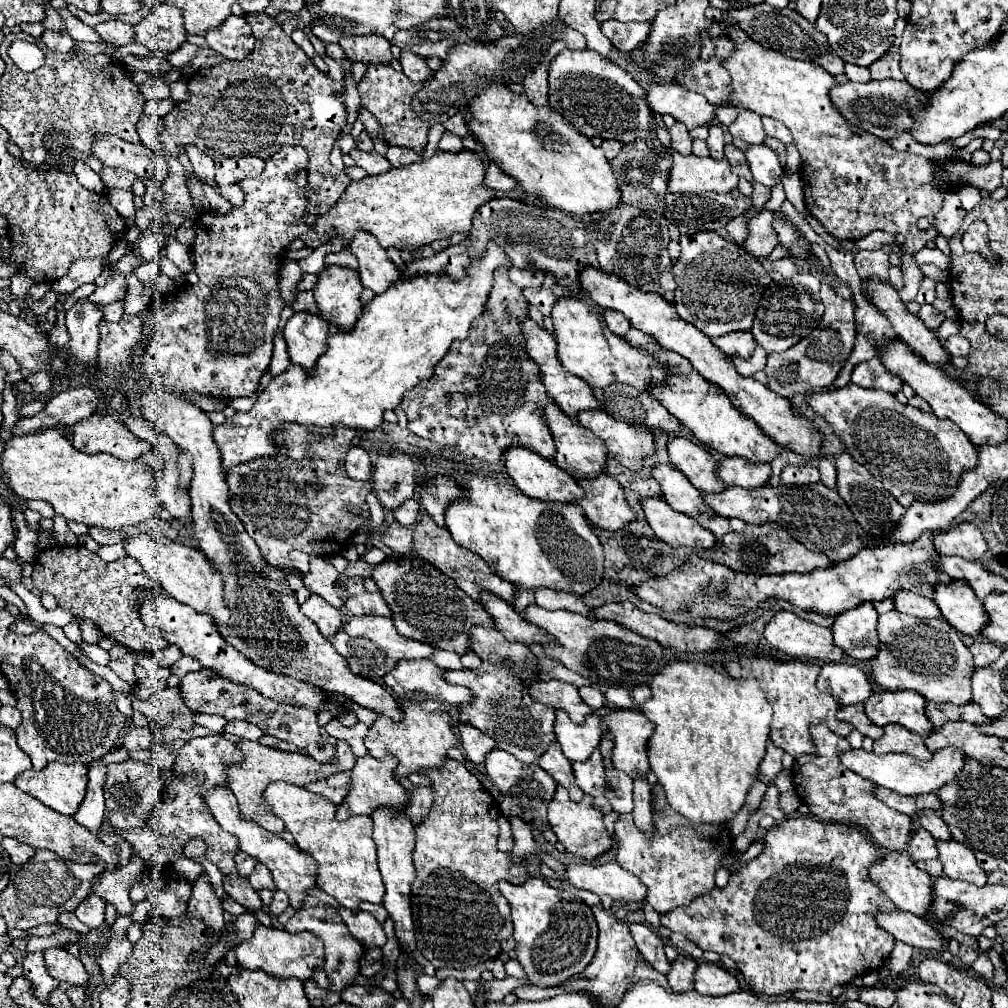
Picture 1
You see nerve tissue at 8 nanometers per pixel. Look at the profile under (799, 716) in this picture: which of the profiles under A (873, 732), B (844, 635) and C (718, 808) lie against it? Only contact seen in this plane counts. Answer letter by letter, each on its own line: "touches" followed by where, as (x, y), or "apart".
A: touches (842, 720)
B: apart
C: touches (767, 701)

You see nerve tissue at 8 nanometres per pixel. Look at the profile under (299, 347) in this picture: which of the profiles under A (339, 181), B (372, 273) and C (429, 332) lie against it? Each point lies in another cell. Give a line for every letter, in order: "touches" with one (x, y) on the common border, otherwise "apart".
A: apart
B: apart
C: touches (316, 361)

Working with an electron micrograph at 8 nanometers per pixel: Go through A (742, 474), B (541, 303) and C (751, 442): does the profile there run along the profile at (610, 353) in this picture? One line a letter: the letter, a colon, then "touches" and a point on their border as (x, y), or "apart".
A: apart
B: touches (552, 308)
C: touches (655, 357)

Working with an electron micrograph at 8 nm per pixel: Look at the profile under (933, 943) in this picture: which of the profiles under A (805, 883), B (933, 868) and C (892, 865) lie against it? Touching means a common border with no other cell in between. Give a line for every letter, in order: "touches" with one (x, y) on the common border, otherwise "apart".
A: touches (883, 927)
B: apart
C: touches (911, 913)

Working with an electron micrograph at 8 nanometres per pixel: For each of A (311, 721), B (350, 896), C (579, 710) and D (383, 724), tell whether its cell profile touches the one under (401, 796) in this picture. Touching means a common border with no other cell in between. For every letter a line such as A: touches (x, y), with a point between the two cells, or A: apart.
A: apart
B: touches (349, 816)
C: apart
D: touches (385, 758)

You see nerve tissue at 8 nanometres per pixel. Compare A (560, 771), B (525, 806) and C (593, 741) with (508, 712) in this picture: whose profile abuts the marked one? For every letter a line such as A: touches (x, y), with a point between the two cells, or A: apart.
A: touches (545, 750)
B: touches (516, 757)
C: touches (554, 726)

